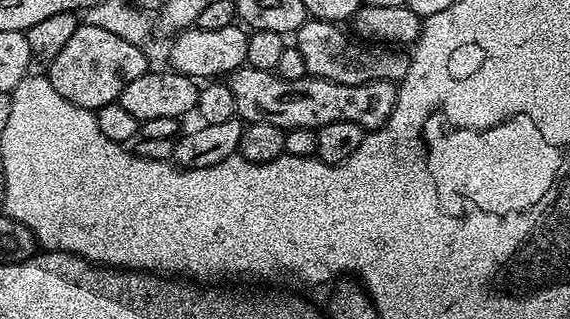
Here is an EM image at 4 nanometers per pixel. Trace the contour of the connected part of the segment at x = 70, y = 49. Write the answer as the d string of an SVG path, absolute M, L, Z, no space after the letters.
M82 22L67 41L67 45L63 45L59 57L55 57L55 61L47 64L47 78L51 81L51 85L55 85L55 93L67 97L71 105L79 105L83 109L96 113L103 105L118 102L123 89L131 85L135 77L143 77L146 71L150 70L151 63L141 50L138 44L123 41L120 37L114 37L112 33L106 33L105 30L98 29L95 25Z

